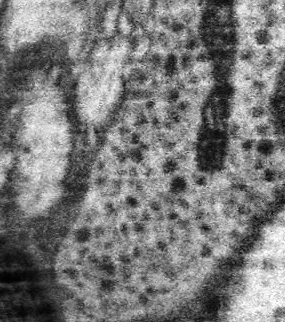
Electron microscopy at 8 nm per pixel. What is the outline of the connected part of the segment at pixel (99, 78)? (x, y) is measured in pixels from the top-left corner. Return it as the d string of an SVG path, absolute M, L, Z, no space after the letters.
M117 31L115 36L105 38L99 34L94 42L94 48L86 58L82 72L74 78L73 91L73 117L78 122L79 132L85 132L91 125L95 130L102 131L113 122L113 114L125 94L125 80L123 68L135 50L135 40L131 34L121 34Z

